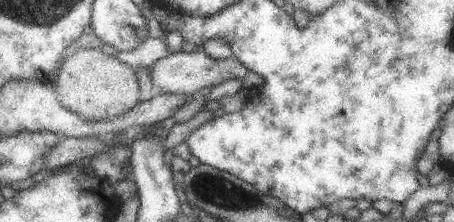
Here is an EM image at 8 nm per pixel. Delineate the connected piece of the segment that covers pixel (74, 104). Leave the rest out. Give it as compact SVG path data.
M76 48L59 67L54 87L60 104L88 120L120 116L139 102L139 81L135 69L100 48Z

